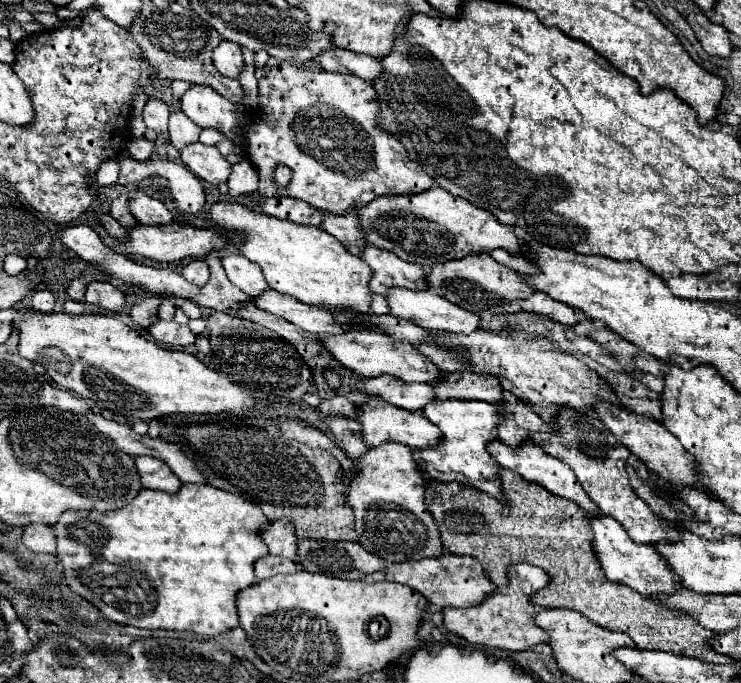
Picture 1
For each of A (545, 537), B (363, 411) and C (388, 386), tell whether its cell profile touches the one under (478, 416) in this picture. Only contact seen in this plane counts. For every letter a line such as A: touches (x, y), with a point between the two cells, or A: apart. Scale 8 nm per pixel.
A: touches (473, 487)
B: touches (436, 427)
C: touches (426, 405)

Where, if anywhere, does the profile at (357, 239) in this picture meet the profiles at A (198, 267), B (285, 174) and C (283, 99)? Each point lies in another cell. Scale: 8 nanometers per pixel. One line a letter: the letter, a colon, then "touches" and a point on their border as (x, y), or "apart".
A: apart
B: apart
C: touches (335, 211)

